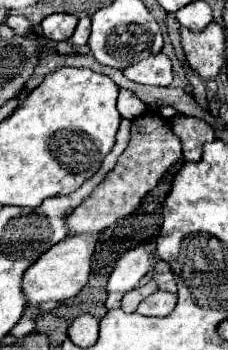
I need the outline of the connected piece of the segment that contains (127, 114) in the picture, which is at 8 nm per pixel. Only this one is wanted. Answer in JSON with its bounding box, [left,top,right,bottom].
[118,90,146,118]

